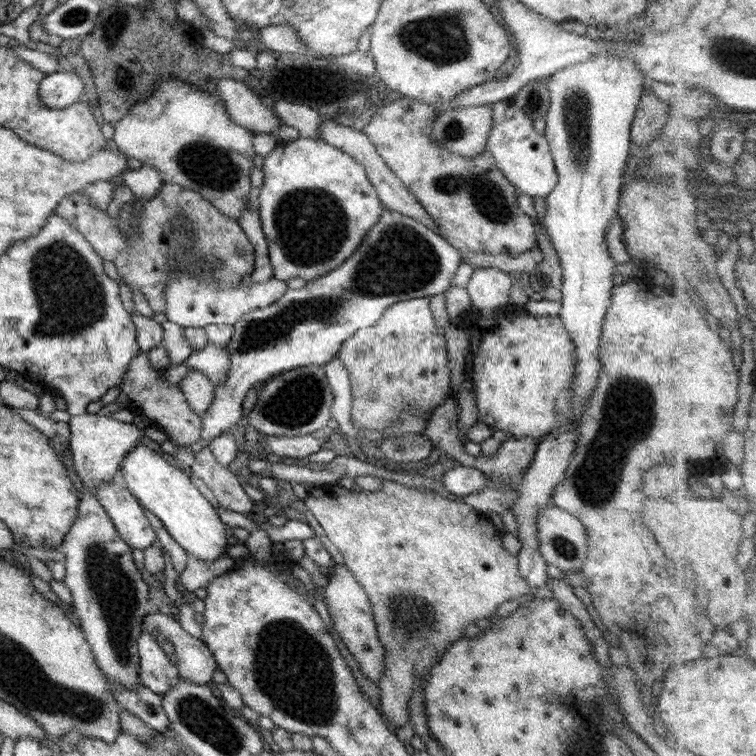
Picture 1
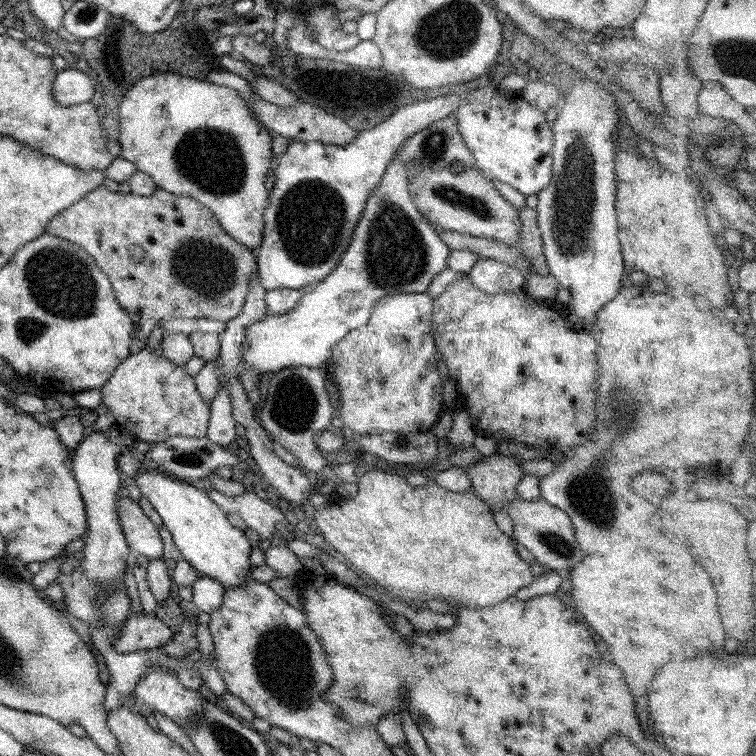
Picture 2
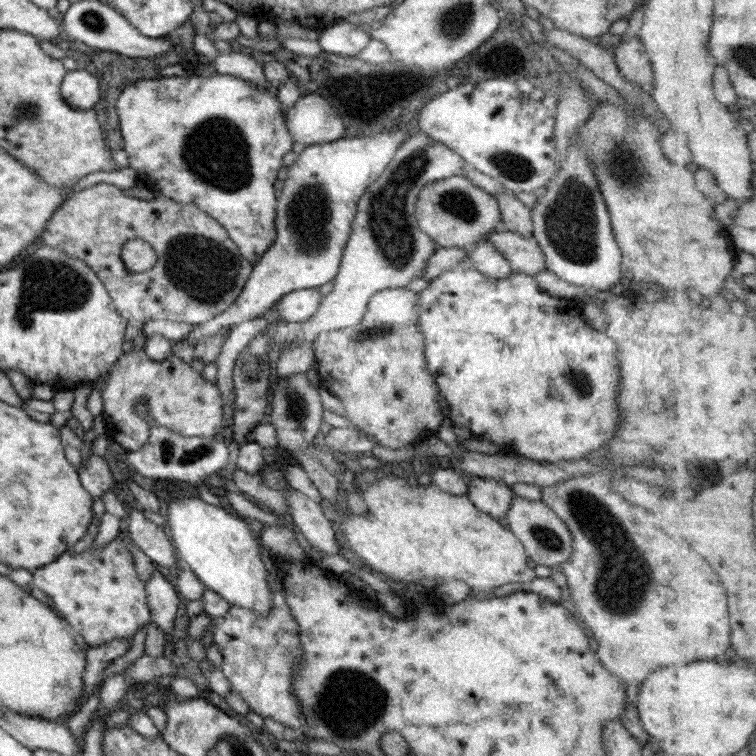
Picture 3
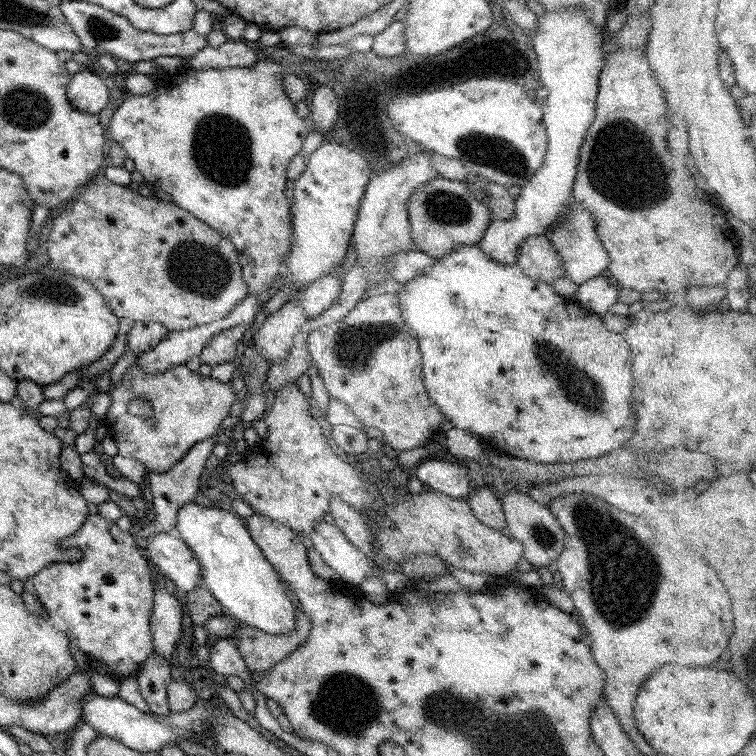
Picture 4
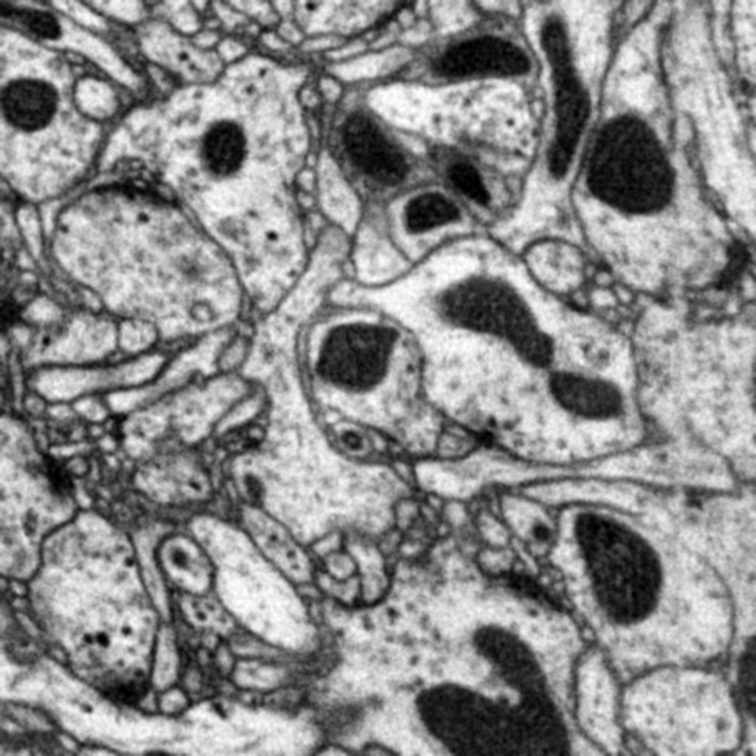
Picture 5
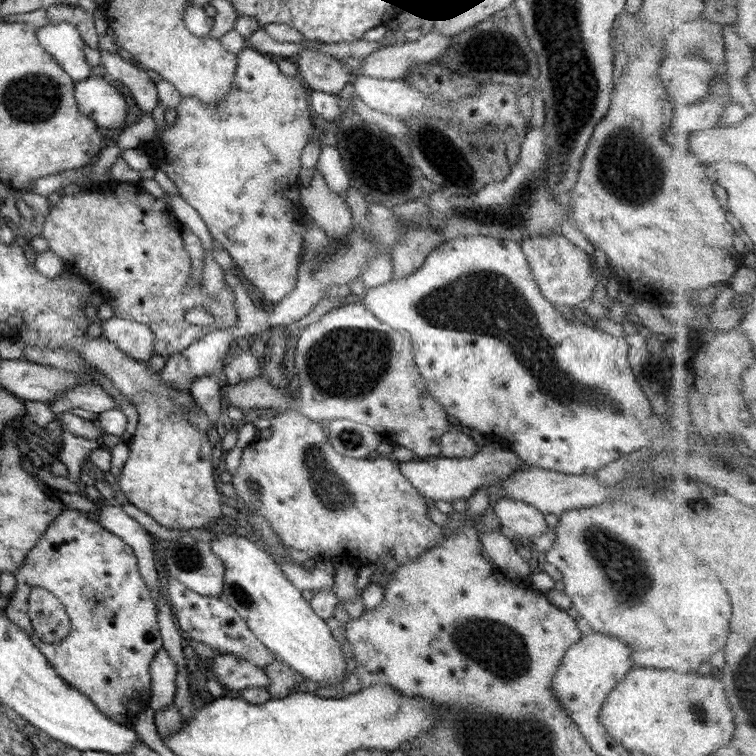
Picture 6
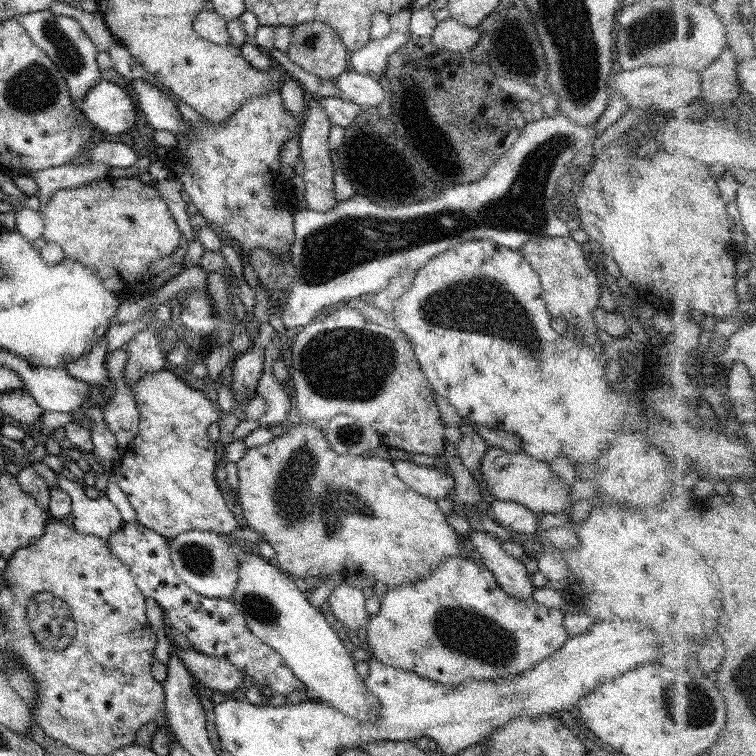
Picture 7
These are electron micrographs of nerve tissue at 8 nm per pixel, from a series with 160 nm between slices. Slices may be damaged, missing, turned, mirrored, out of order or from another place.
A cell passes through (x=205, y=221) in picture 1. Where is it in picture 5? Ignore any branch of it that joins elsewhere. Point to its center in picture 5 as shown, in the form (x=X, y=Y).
(x=145, y=261)

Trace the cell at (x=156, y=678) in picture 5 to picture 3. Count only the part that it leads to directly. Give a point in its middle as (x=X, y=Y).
(x=161, y=597)

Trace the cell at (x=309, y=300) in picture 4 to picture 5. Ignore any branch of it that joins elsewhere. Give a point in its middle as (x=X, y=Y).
(x=550, y=383)

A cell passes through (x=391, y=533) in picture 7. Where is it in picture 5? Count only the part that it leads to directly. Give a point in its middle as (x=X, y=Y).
(x=302, y=480)

